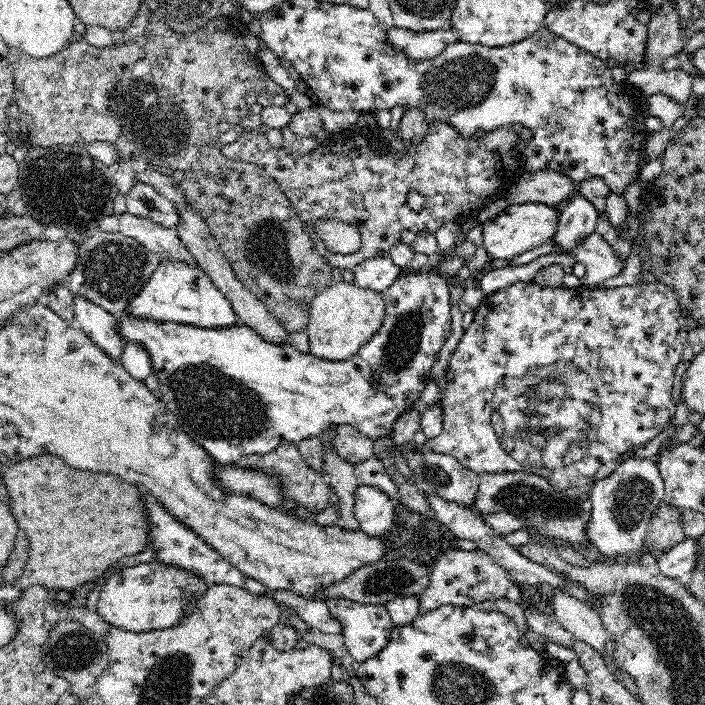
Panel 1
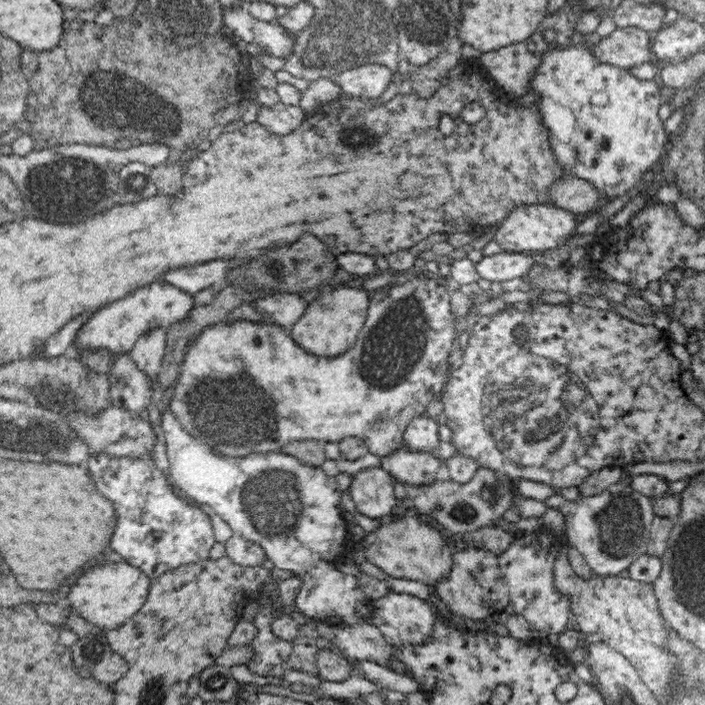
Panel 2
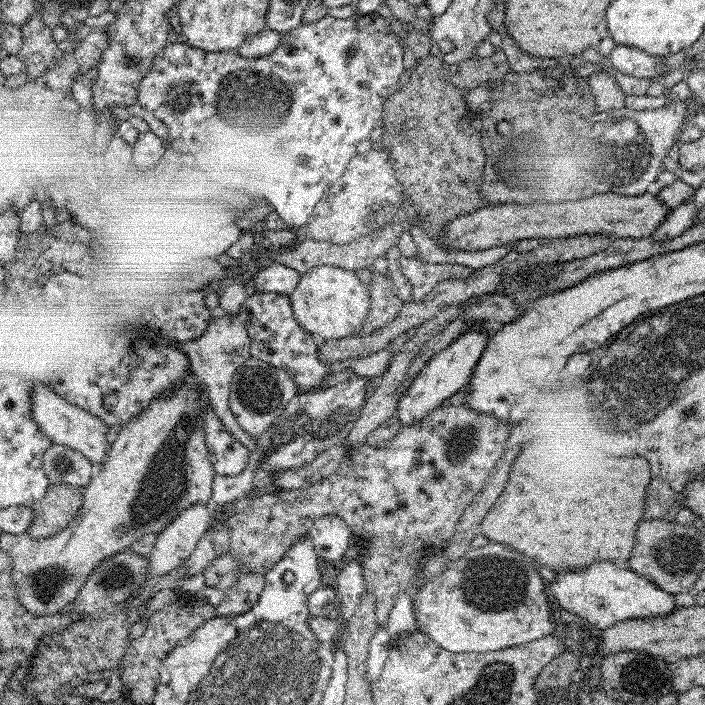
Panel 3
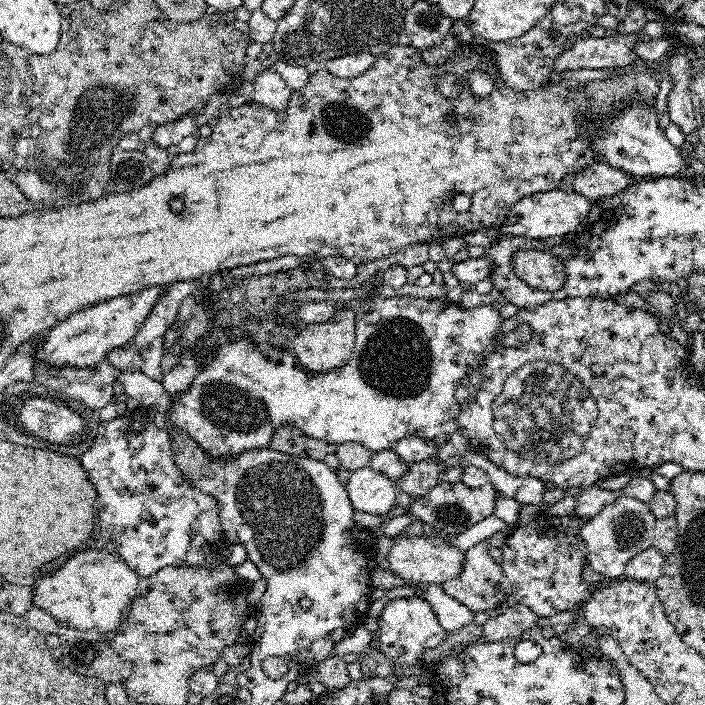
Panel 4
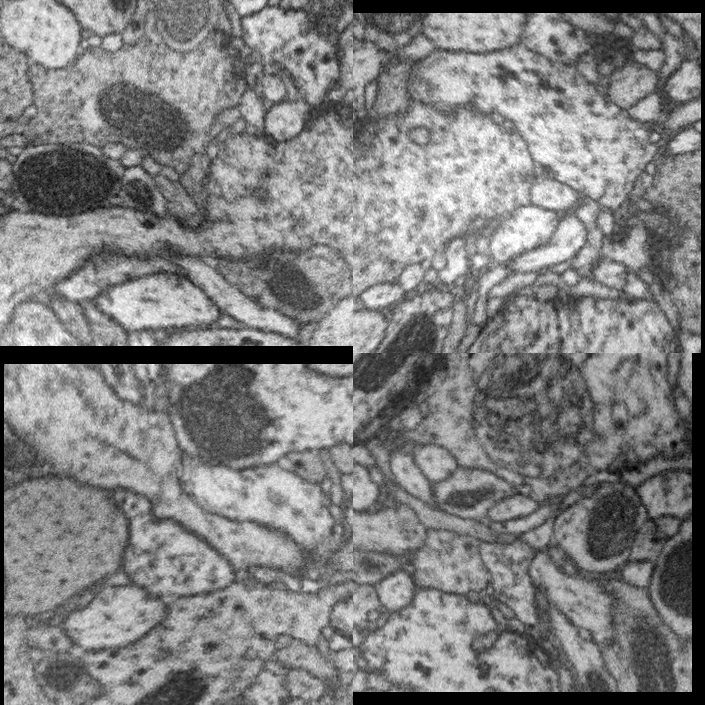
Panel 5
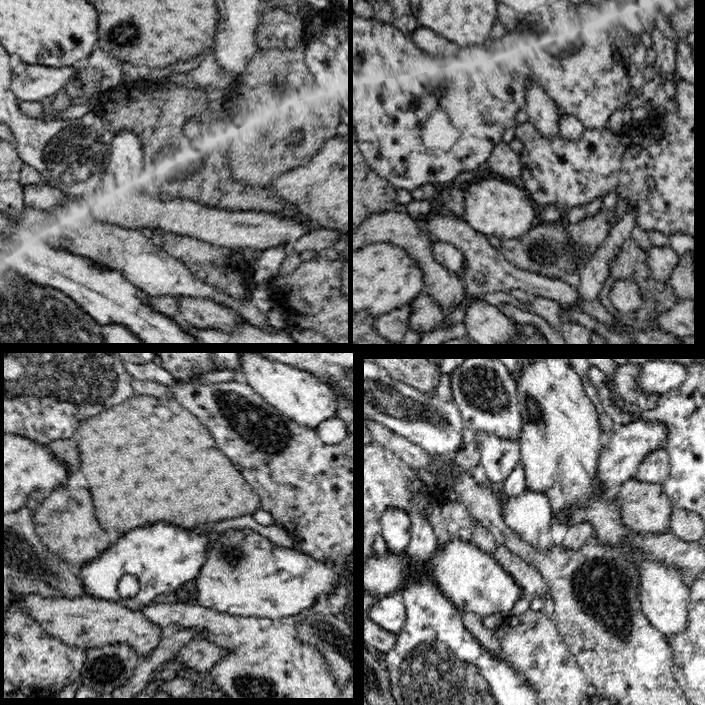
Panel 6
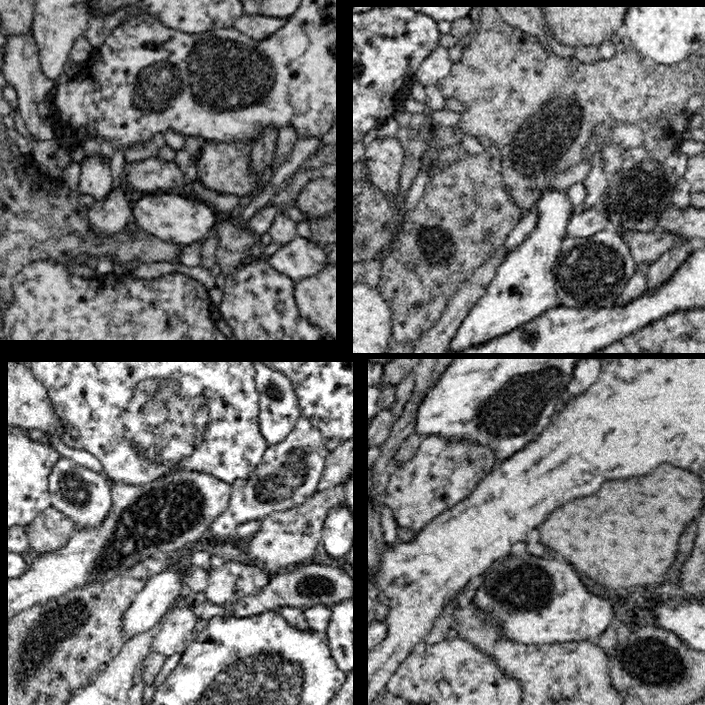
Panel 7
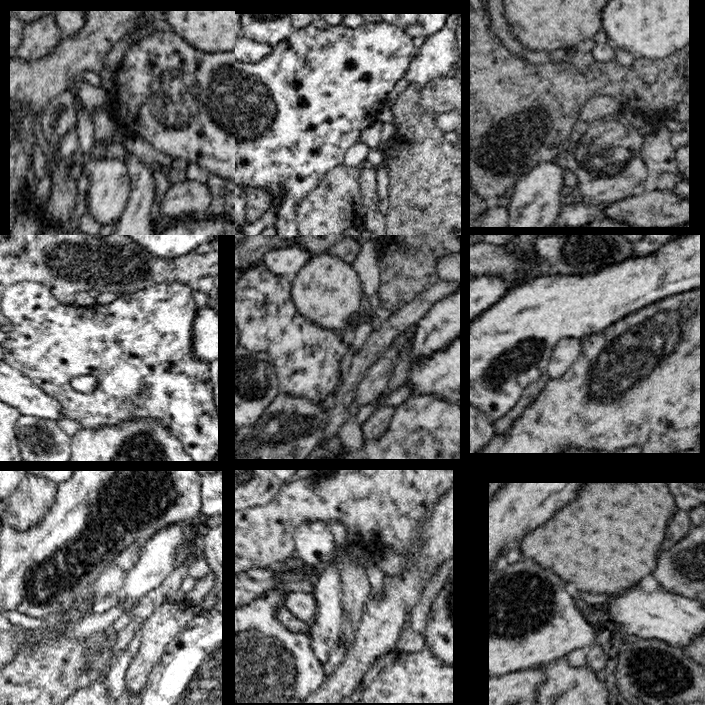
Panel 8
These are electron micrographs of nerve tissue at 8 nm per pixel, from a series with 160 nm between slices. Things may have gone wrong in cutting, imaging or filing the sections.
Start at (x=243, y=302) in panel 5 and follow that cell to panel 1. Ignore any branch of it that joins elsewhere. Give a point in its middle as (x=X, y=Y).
(x=164, y=242)

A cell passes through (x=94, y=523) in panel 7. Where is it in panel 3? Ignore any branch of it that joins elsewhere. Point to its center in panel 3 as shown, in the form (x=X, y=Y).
(x=61, y=465)

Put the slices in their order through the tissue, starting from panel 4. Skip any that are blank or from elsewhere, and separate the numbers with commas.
4, 2, 5, 1, 7, 8, 3, 6

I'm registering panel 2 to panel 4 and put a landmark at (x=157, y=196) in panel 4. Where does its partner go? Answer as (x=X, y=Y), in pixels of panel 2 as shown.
(x=156, y=198)

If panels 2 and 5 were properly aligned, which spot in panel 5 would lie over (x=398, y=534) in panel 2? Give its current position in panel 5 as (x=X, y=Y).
(x=382, y=518)

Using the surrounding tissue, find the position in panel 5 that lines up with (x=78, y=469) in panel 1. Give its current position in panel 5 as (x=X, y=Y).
(x=81, y=497)

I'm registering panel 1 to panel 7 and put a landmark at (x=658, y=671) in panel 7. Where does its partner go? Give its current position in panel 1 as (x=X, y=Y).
(x=61, y=665)

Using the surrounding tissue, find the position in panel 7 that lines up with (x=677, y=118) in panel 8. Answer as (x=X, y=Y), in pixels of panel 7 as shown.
(x=687, y=123)

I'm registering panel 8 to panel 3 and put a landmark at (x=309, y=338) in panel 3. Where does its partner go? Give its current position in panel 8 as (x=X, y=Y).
(x=297, y=325)

